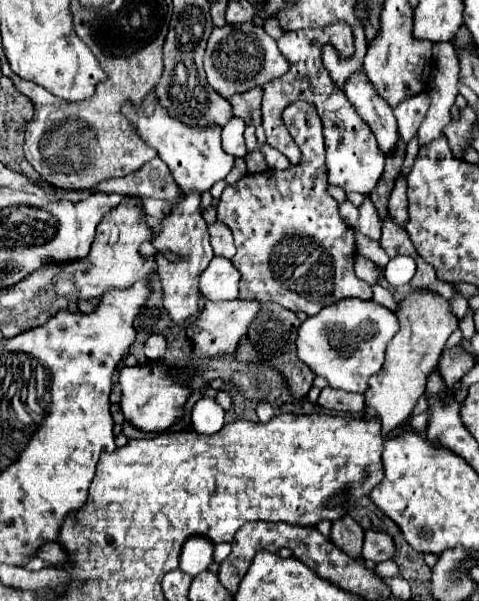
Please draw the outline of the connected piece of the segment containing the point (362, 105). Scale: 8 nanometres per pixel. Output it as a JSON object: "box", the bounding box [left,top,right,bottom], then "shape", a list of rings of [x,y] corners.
{"box":[345,72,399,156],"shape":[[[355,72],[345,86],[345,96],[355,108],[355,112],[361,116],[361,120],[371,128],[371,132],[377,138],[379,150],[389,156],[395,152],[399,134],[395,126],[393,110],[371,90],[371,84],[367,78],[363,78],[363,72]]]}

